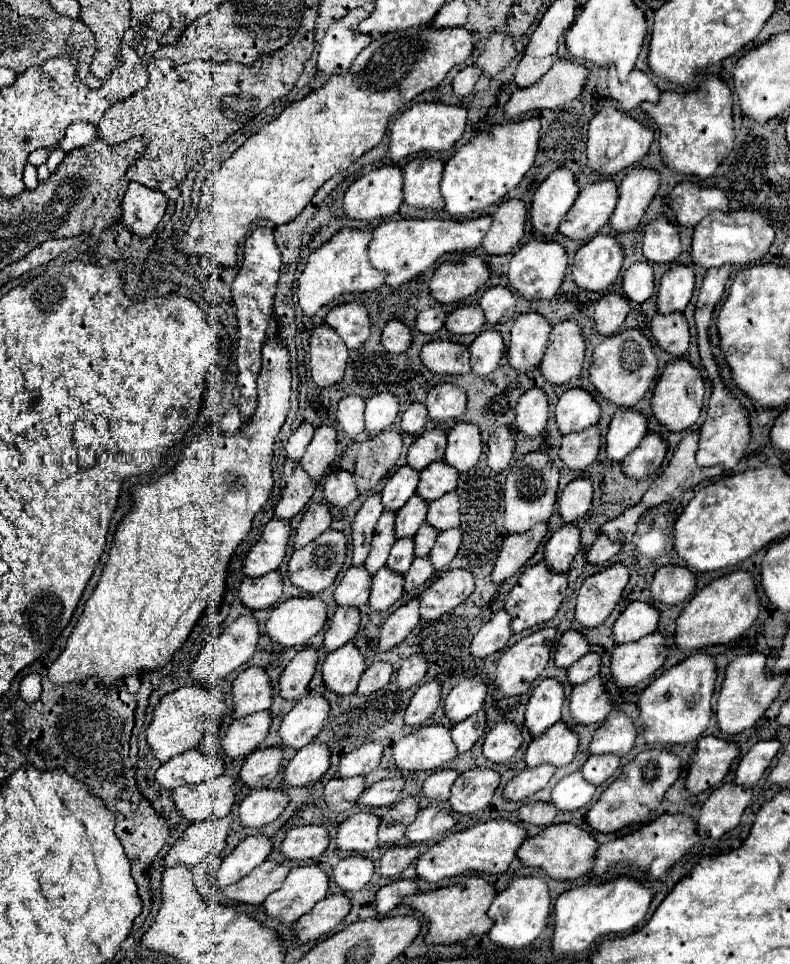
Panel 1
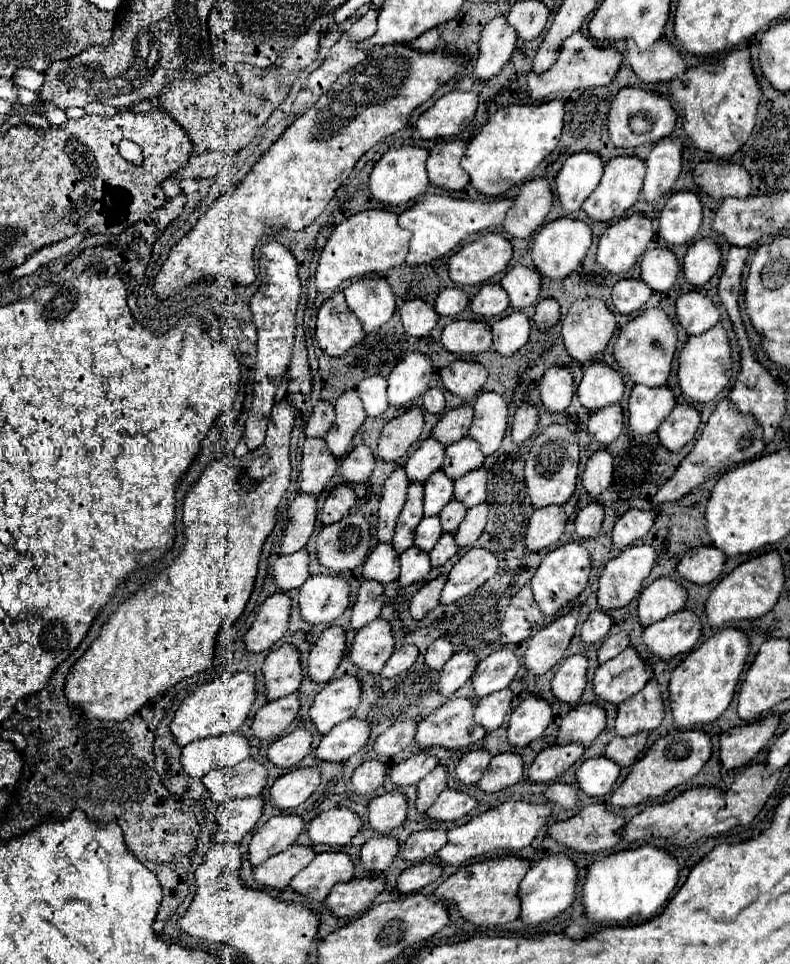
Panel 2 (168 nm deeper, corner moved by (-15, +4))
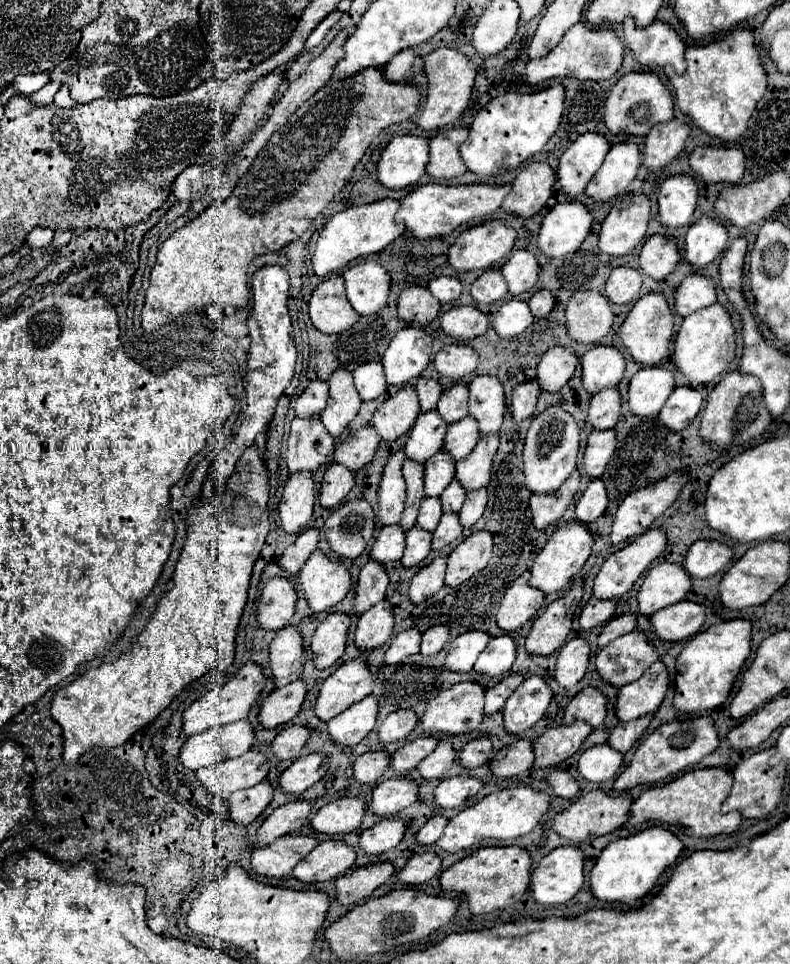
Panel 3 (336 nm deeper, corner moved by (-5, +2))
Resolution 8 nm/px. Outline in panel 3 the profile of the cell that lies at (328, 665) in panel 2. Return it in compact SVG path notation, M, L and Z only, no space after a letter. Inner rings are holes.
M328 614L316 628L310 650L312 660L318 670L326 670L336 664L346 648L346 632L350 618L346 614Z

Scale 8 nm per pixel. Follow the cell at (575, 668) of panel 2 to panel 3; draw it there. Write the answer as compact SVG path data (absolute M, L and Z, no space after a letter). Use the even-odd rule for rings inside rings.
M584 638L568 640L558 652L556 672L554 672L556 684L560 688L574 690L588 668L588 656L590 656L590 646Z

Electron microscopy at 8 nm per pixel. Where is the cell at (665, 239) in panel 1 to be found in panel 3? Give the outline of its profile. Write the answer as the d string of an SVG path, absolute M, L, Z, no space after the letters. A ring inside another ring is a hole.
M670 176L658 194L658 220L664 228L682 228L692 224L698 186L692 176Z

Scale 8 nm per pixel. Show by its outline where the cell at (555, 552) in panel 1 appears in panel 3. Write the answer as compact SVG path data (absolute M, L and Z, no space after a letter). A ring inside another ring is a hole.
M592 480L592 484L582 494L582 498L576 502L576 520L580 524L590 524L604 514L606 506L608 506L608 498L606 498L604 482Z

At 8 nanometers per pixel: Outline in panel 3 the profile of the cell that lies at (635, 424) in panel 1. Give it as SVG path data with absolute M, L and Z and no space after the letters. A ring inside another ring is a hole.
M642 368L628 384L628 410L640 418L654 418L674 390L674 376L666 368Z

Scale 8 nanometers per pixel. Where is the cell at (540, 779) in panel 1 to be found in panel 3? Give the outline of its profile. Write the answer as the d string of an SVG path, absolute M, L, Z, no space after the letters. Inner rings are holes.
M574 722L570 726L548 728L534 742L532 772L564 764L574 752L578 752L578 748L582 746L584 738L590 732L592 732L592 728L588 724L584 724L584 722Z

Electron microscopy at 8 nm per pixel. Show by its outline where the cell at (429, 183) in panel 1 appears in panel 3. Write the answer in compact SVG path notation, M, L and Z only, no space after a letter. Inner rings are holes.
M456 128L438 132L430 140L430 160L426 164L426 174L434 180L454 180L466 172L466 166L460 158L460 144L466 140L468 130Z

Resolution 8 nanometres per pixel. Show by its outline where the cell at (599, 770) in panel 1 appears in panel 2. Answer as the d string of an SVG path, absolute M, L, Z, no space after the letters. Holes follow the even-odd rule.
M646 732L632 734L632 736L626 736L626 738L614 736L612 742L606 748L606 756L610 760L616 760L616 764L620 764L620 766L630 766L634 762L634 758L638 756L638 752L644 750L646 738L648 738Z

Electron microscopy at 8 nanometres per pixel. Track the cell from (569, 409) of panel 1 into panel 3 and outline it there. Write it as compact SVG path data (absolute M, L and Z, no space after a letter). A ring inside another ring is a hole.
M594 346L582 358L582 386L588 394L598 394L604 388L616 388L622 380L626 358L612 346Z

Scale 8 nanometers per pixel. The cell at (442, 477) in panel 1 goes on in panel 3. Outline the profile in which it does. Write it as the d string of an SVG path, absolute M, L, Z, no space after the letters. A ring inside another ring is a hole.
M466 416L464 420L448 426L448 432L444 438L444 452L450 454L454 462L460 462L474 450L478 438L480 438L478 426L476 426L474 418Z

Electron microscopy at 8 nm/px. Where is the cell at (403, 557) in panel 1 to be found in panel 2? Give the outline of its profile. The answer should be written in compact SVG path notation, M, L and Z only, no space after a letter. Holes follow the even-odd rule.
M424 516L422 522L416 528L416 538L414 544L424 550L430 552L434 548L434 544L438 542L438 538L442 536L442 526L440 526L440 518L438 516Z

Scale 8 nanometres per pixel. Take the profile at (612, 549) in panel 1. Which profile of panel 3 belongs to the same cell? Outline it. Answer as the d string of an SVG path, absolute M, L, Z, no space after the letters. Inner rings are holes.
M672 474L670 478L656 482L650 488L626 496L614 516L610 534L612 544L620 544L628 538L644 534L652 526L652 522L658 520L674 504L684 482L686 476Z

